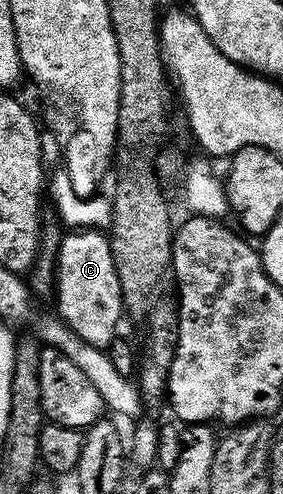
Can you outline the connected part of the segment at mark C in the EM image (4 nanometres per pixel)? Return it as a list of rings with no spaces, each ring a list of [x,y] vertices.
[[[75,228],[64,233],[59,242],[58,263],[55,268],[55,291],[54,299],[59,300],[58,317],[63,323],[85,344],[93,344],[98,350],[106,350],[117,337],[115,325],[119,322],[119,317],[124,317],[125,307],[123,305],[123,293],[121,284],[117,276],[117,268],[113,260],[110,237],[99,228]]]

